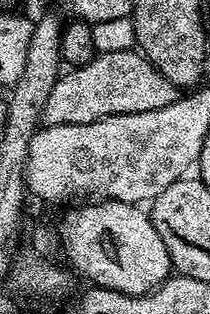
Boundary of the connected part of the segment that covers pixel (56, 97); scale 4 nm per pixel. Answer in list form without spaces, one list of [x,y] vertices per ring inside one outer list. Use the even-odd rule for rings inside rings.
[[[138,49],[105,50],[96,53],[89,64],[60,73],[53,92],[49,92],[49,100],[45,100],[42,121],[49,126],[89,124],[118,114],[165,108],[180,96],[180,87],[170,82]]]

